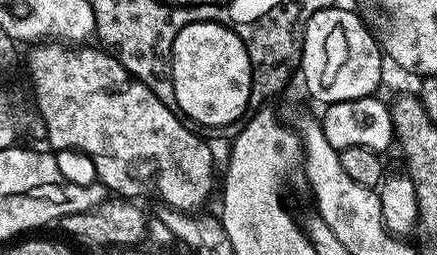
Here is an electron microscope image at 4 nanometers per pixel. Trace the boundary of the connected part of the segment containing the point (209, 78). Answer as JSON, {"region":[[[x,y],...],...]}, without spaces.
{"region":[[[193,18],[186,20],[172,34],[168,59],[172,70],[173,97],[168,103],[174,109],[176,118],[187,121],[199,133],[215,132],[218,136],[225,132],[236,134],[247,121],[247,117],[242,116],[240,105],[222,100],[218,104],[218,116],[214,116],[213,110],[206,108],[202,101],[213,98],[214,84],[222,92],[230,92],[234,88],[234,60],[230,55],[236,52],[236,38],[232,34],[232,24],[218,18],[204,18],[206,22],[196,22]]]}

